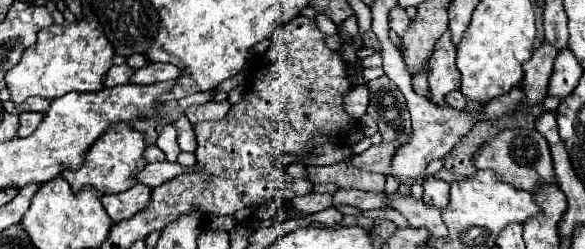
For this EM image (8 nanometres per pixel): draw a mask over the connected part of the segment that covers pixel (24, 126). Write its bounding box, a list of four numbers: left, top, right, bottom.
[19,112,43,138]

